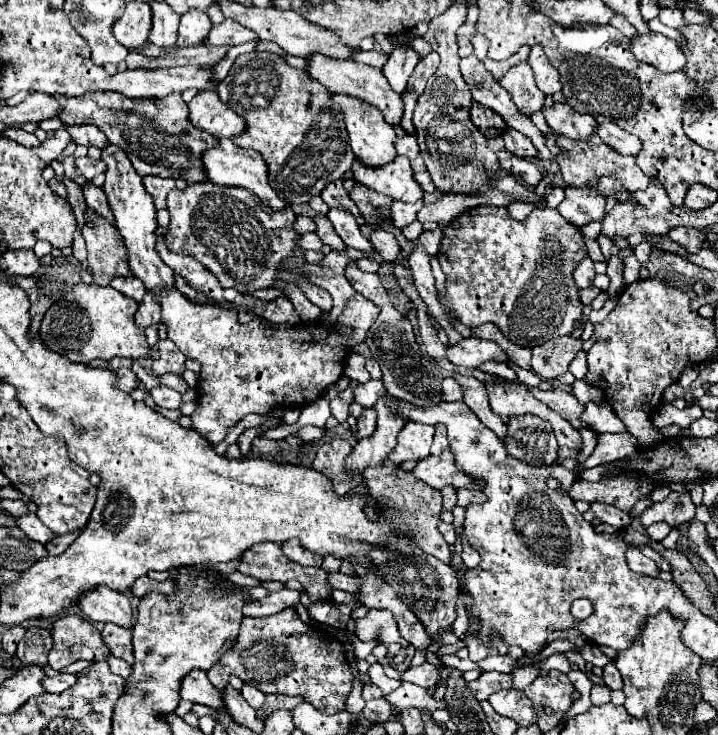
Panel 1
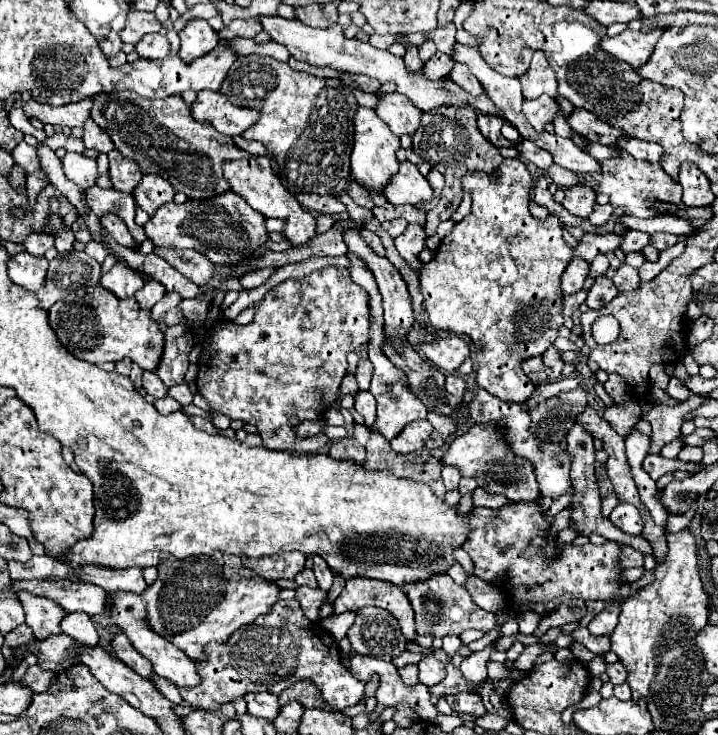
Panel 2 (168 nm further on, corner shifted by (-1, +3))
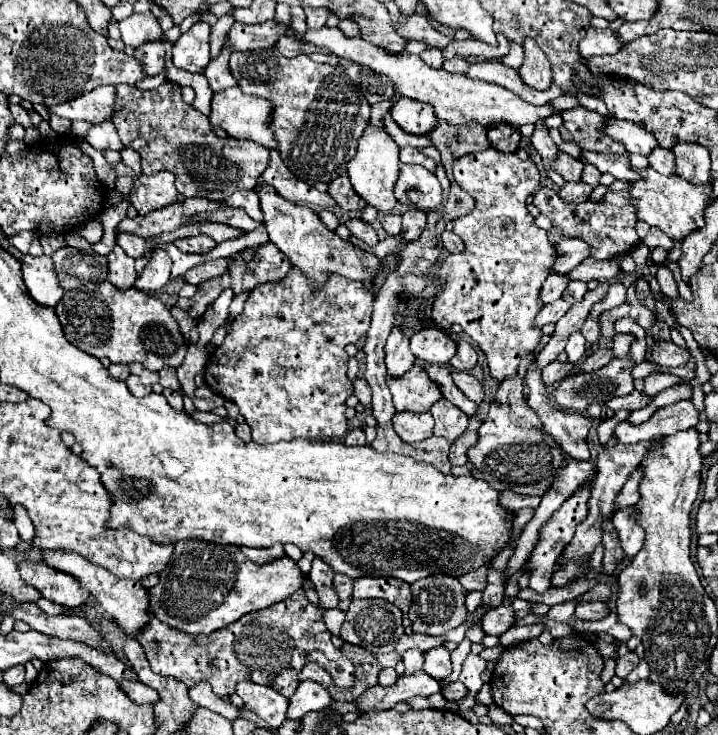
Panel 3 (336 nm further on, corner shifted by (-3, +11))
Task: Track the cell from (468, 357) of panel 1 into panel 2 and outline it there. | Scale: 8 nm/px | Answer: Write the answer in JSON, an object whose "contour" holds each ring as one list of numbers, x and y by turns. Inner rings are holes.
{"contour":[[447,336,433,340,431,344,423,344,421,352,427,360,431,360,437,368,453,372,457,370,465,358,469,358,469,344,459,336]]}

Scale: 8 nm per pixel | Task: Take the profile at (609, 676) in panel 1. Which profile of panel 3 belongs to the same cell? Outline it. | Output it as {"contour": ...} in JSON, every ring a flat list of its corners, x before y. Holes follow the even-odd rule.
{"contour":[[627,652,625,656,621,656,621,658,617,660,617,676,619,676,619,678,627,678,627,674,629,674,637,664,639,664,637,654,635,654,635,652]]}

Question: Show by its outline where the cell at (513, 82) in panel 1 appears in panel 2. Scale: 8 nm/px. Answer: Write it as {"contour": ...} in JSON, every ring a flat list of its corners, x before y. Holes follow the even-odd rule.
{"contour":[[539,96,535,100,523,100,523,114,535,130,543,130,547,122,551,122,557,114,557,102,551,96]]}

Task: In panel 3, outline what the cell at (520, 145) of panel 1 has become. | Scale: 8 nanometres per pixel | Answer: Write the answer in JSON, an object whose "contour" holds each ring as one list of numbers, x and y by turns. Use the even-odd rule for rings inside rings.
{"contour":[[559,152,557,160,553,160,553,162,543,160,543,164,549,164,555,172,559,172,565,178,565,182,579,182,581,180,583,162,581,160,575,160,573,156,569,156,565,152]]}

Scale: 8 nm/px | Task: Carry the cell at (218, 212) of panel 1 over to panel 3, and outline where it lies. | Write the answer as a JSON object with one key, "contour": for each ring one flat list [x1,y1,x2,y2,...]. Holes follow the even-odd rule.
{"contour":[[187,198,183,202,171,204,171,208,161,208,159,212,151,212,151,216,125,218,117,226,117,232,129,232,141,238,151,238,151,236,159,236,163,232,171,232,183,226,193,212,221,210,221,208,223,206,219,202,209,202,203,198]]}

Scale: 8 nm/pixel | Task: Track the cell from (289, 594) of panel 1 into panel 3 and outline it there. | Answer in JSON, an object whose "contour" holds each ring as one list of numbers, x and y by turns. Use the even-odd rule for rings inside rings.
{"contour":[[337,574,335,576,335,588,337,588,337,594,339,594,341,600,351,598,351,594,353,594,353,580,349,576]]}

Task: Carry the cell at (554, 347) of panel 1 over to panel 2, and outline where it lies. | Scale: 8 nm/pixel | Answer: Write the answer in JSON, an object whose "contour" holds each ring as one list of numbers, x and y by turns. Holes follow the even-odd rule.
{"contour":[[549,348,545,354,543,354,543,364,545,364,545,372,549,376,551,382,559,380,561,378,561,370,563,370,563,358,561,358,561,352,557,348]]}

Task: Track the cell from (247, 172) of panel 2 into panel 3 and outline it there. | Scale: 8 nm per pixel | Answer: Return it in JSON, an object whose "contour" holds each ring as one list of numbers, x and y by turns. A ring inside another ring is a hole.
{"contour":[[259,186,255,188,255,192,259,194,261,200,261,212,265,216,263,222,267,226,269,240,289,258,289,262,295,268,299,268,305,274,313,290,319,290,329,280,331,274,345,276,347,280,365,282,373,280,385,268,375,254,359,246,353,246,351,242,341,240,335,232,327,230,327,226,317,218,317,214,311,208,287,202,271,186]]}

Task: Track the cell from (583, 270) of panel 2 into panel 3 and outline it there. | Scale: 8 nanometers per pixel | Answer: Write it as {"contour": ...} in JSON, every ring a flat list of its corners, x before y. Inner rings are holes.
{"contour":[[549,276,549,278,543,282,543,288,539,290,541,304,549,304,549,302,559,300,567,284,569,284,569,278,565,278,565,276]]}

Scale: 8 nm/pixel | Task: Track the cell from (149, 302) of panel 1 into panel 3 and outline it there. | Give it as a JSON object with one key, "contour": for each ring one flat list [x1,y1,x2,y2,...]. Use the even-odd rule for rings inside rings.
{"contour":[[155,248,151,252,151,258,143,270,143,274,137,278,135,286,143,292,153,294,155,290,163,288,169,282,169,274,171,274,171,258,165,250]]}

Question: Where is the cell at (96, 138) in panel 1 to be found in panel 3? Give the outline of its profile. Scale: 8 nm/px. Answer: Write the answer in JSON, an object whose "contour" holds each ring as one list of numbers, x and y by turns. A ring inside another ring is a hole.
{"contour":[[109,120,109,122,103,122,103,124,97,124,89,130,87,138,85,138,93,148,97,150,123,150,123,142,119,140,117,136,117,130,115,130,115,124]]}

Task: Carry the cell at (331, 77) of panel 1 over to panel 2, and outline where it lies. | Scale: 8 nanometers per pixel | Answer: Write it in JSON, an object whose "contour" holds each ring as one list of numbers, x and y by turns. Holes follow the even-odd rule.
{"contour":[[399,92,381,94,377,98,377,116,397,134,413,134,421,122,421,110]]}

